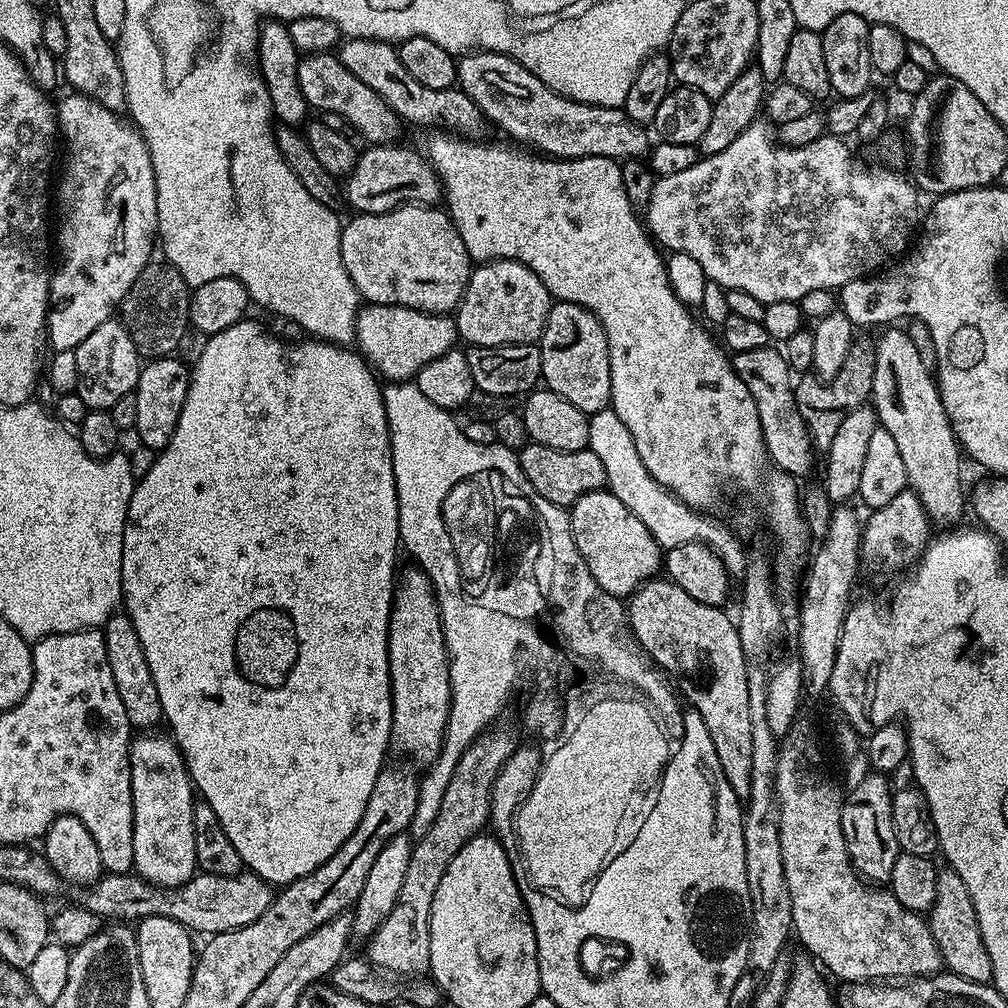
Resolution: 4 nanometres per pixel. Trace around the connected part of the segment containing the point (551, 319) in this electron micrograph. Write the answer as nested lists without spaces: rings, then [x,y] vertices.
[[[565,300],[553,303],[538,343],[542,354],[540,374],[547,391],[566,398],[566,402],[578,406],[578,410],[590,418],[611,405],[608,343],[600,320],[593,312]]]

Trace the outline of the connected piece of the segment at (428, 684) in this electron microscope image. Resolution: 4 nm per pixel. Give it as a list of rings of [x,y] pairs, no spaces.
[[[415,566],[409,568],[409,572],[405,576],[403,573],[395,585],[388,627],[388,673],[392,687],[391,747],[409,756],[404,757],[409,761],[417,760],[428,766],[440,757],[440,747],[444,745],[444,731],[452,701],[450,670],[440,607],[430,578]]]

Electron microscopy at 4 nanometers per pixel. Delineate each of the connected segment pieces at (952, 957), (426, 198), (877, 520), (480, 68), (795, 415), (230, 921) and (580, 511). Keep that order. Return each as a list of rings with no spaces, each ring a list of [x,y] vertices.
[[[945,867],[937,871],[934,902],[926,919],[934,934],[934,942],[938,942],[940,958],[947,971],[970,982],[992,984],[990,954],[986,954],[986,946],[982,942],[982,930],[978,930],[978,914],[974,910],[970,890],[966,890],[966,882],[958,878],[954,869]]]
[[[395,143],[368,146],[357,155],[356,165],[352,167],[342,184],[346,204],[356,208],[357,213],[389,212],[401,204],[422,204],[436,206],[442,200],[440,176],[433,170],[423,155],[412,148],[396,148]]]
[[[905,490],[898,498],[886,502],[886,506],[871,509],[867,515],[868,521],[863,521],[860,534],[863,559],[872,563],[874,571],[885,572],[888,576],[911,569],[930,543],[930,521],[920,499],[912,491]]]
[[[477,50],[461,55],[456,79],[458,87],[472,99],[474,106],[478,106],[485,121],[492,123],[493,120],[506,135],[513,136],[508,138],[531,146],[549,158],[577,160],[601,156],[623,162],[647,157],[654,143],[649,129],[635,124],[623,107],[594,106],[566,98],[550,90],[550,86],[546,86],[542,78],[530,74],[526,66],[500,52]]]
[[[769,344],[757,350],[737,352],[731,357],[731,361],[732,369],[745,383],[751,397],[754,398],[769,461],[779,471],[787,472],[795,479],[802,480],[802,477],[811,472],[816,452],[805,420],[798,412],[794,378],[783,353]]]
[[[241,870],[237,876],[219,876],[200,872],[187,880],[181,888],[158,888],[132,872],[101,875],[91,885],[93,917],[109,916],[112,922],[136,922],[145,916],[169,916],[193,933],[215,934],[229,932],[246,926],[271,906],[274,899],[273,885],[256,876],[251,870]]]
[[[609,490],[582,494],[570,505],[572,537],[578,546],[578,554],[586,558],[594,582],[611,596],[627,598],[647,580],[653,579],[662,568],[662,544],[647,528],[645,517],[636,515]]]

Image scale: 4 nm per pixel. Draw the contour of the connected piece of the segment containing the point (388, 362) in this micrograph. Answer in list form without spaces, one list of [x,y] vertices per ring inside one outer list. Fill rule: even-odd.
[[[365,303],[356,315],[355,347],[361,356],[388,382],[411,381],[426,366],[442,354],[457,347],[456,321],[451,315],[423,312],[397,304]]]

